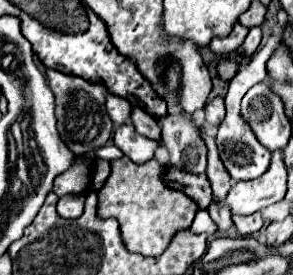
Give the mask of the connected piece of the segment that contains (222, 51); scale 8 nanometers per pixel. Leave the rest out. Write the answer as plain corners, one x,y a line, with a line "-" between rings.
235,24
229,36
225,36
225,38
213,38
211,44
209,44
209,48
213,50
213,54
219,54
219,56
231,54
231,52
235,52
235,50
243,44
247,32
249,32
249,30
247,30
245,26

